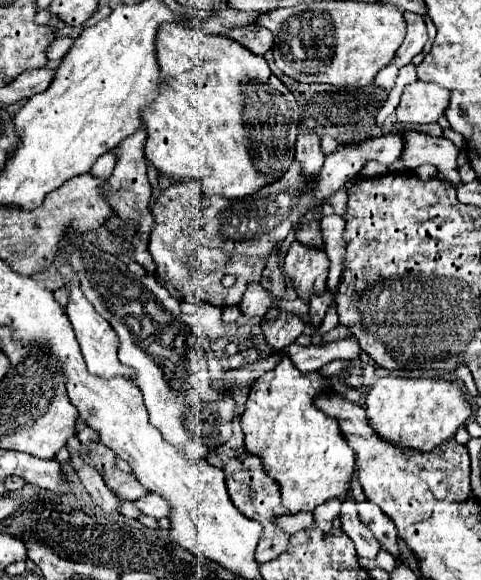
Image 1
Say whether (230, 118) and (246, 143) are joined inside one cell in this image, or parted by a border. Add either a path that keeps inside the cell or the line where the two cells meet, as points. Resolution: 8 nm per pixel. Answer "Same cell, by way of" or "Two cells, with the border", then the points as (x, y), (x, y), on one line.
Same cell, by way of (236, 132)

